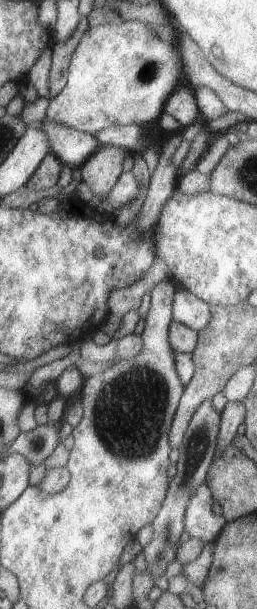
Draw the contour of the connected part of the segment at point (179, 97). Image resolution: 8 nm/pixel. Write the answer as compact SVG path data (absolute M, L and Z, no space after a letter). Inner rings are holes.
M185 83L179 84L173 94L167 98L163 113L176 118L181 125L188 127L194 122L202 119L202 114L199 112L197 96L194 94L193 88Z

